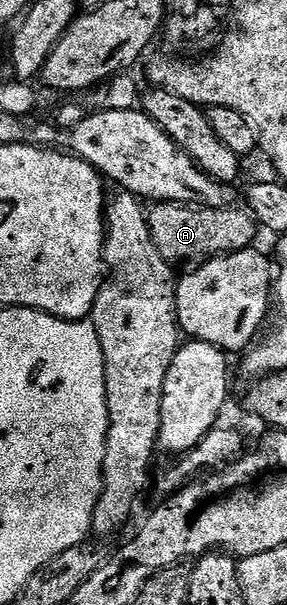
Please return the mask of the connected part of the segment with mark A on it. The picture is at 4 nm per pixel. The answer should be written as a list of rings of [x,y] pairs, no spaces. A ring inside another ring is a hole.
[[[159,202],[154,205],[155,209],[147,212],[147,225],[149,226],[149,234],[153,234],[153,246],[157,246],[157,250],[161,254],[161,258],[168,262],[174,260],[195,260],[191,262],[202,262],[208,258],[216,256],[228,256],[230,252],[240,252],[246,248],[252,247],[255,241],[255,228],[257,229],[257,221],[250,211],[243,212],[236,206],[228,206],[226,208],[196,208],[194,206],[184,206],[181,204],[168,204]]]

